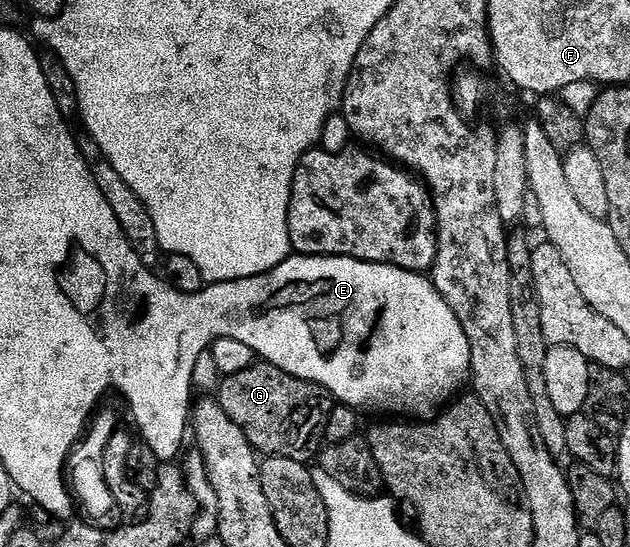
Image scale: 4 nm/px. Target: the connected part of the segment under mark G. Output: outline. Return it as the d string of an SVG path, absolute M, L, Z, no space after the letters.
M256 363L245 371L237 371L237 375L223 377L217 400L225 415L245 433L256 454L304 463L316 460L324 440L327 417L333 408L333 398L326 389L266 363Z

